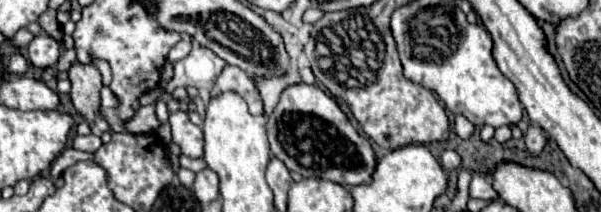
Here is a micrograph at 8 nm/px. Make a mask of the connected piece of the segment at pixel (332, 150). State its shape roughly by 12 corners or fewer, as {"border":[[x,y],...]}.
{"border":[[317,86],[267,118],[271,154],[305,178],[371,184],[371,142]]}

